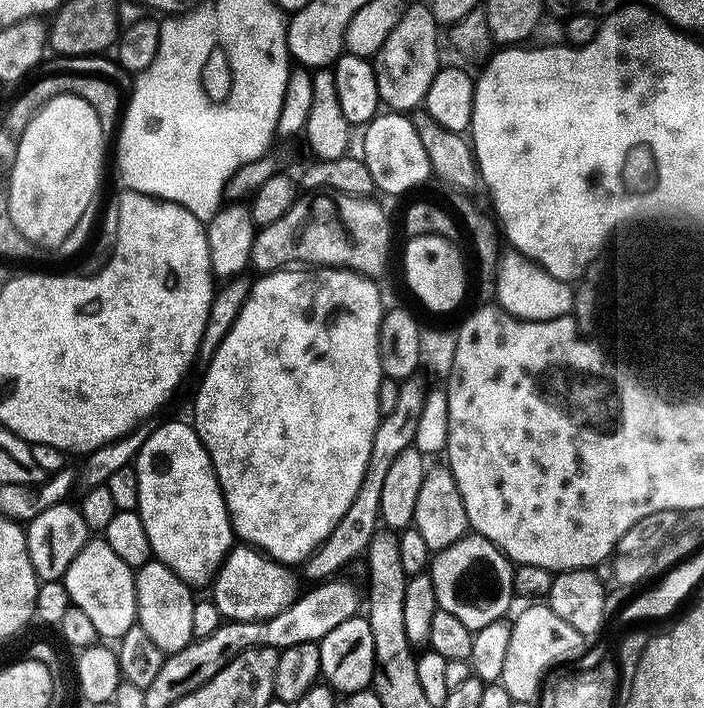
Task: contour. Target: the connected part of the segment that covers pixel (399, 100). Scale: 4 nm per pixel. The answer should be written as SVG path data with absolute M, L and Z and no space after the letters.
M409 3L405 7L402 18L398 18L398 26L390 30L390 38L386 38L382 50L378 50L374 57L381 105L393 112L408 114L423 103L424 95L430 90L430 82L434 82L442 67L440 40L436 31L436 16L427 3Z

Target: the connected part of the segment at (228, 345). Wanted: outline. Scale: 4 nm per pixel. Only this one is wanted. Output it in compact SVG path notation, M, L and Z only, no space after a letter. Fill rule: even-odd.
M292 266L287 270L277 270L261 275L253 283L252 288L248 291L246 302L242 306L242 310L238 314L238 318L230 326L230 330L224 335L224 341L216 347L211 353L212 361L208 364L208 369L204 372L204 377L200 380L200 389L196 392L196 405L192 408L191 423L196 429L198 438L202 442L202 446L210 454L210 462L212 468L216 472L216 480L220 483L220 489L224 495L224 501L228 507L228 518L232 522L232 531L237 537L240 536L245 545L251 546L266 556L272 557L274 560L279 560L285 566L296 566L301 562L307 561L308 557L319 548L320 543L334 530L334 526L338 526L338 522L346 514L346 510L350 510L350 506L354 502L354 498L358 494L358 486L362 486L362 478L368 469L370 462L370 450L374 442L374 434L376 429L380 427L382 413L378 406L378 382L381 378L380 370L380 318L382 315L382 307L380 308L380 292L376 289L377 281L372 278L365 278L358 275L356 272L349 272L342 268L326 268L323 266L317 267L315 270L301 270L299 267Z

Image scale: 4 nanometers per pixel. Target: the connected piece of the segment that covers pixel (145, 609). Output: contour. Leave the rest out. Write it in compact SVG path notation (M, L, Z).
M158 559L147 560L141 568L135 569L136 577L136 624L146 632L154 645L163 652L171 654L191 644L192 619L194 618L193 589L185 584L170 566Z

